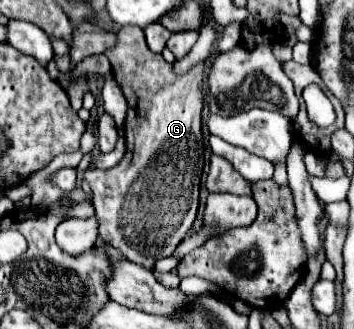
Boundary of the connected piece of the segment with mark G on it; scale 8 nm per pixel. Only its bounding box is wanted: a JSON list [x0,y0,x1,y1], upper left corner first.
[85,25,203,269]

